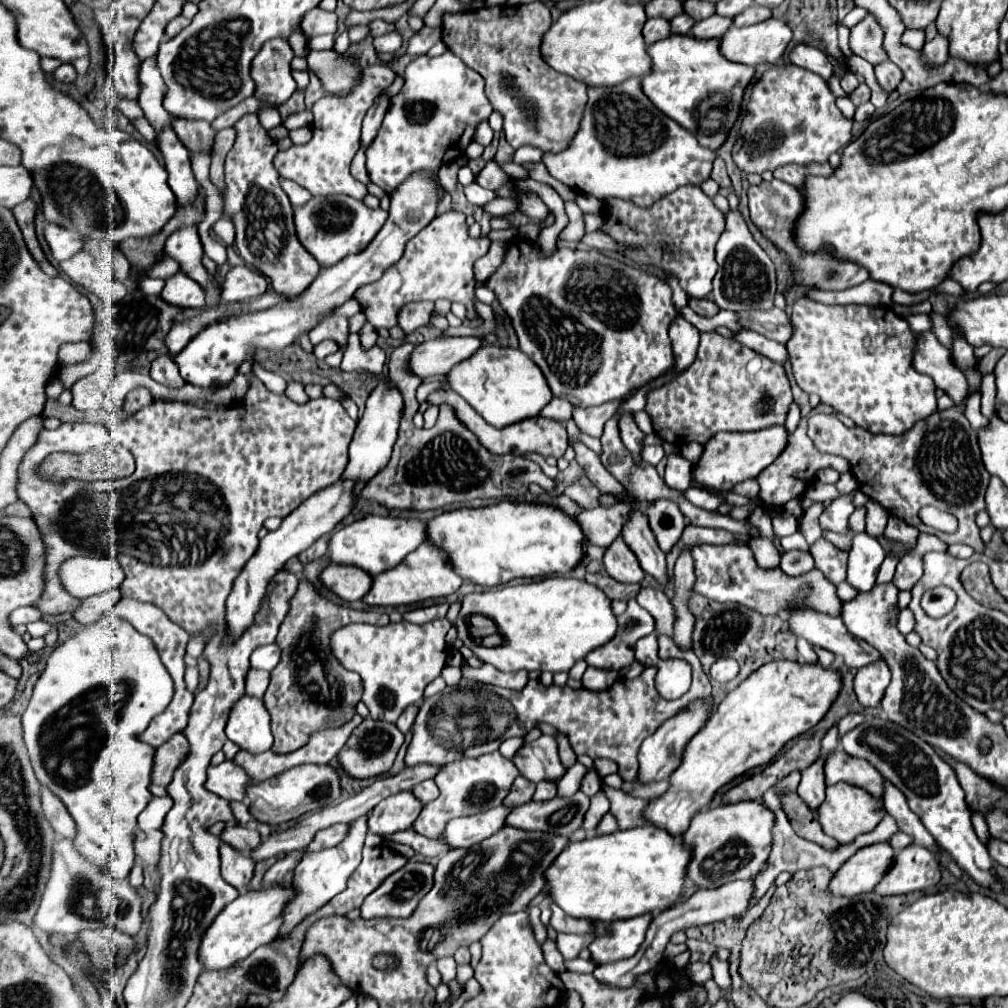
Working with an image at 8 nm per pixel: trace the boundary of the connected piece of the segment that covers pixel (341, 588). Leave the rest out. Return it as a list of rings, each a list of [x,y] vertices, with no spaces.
[[[329,565],[321,573],[321,581],[327,589],[337,593],[345,601],[359,601],[365,597],[365,591],[371,589],[373,575],[357,569],[355,565]]]

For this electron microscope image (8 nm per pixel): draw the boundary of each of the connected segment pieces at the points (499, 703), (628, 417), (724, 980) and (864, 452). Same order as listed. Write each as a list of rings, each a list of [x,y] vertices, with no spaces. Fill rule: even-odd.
[[[659,637],[661,659],[683,659],[693,669],[691,689],[675,701],[663,699],[655,689],[657,667],[647,667],[635,679],[619,679],[603,693],[591,693],[589,689],[571,689],[551,685],[545,687],[541,681],[529,681],[521,691],[507,691],[475,681],[447,687],[445,693],[425,699],[413,725],[413,739],[409,743],[405,763],[435,763],[447,765],[463,757],[479,757],[493,753],[509,737],[525,737],[539,723],[549,723],[565,733],[577,755],[589,755],[591,759],[611,759],[619,765],[619,775],[625,781],[637,777],[637,751],[649,735],[653,735],[661,723],[675,717],[689,703],[711,696],[709,677],[701,669],[701,663],[693,651],[681,651],[671,637]]]
[[[621,413],[619,421],[617,421],[619,433],[621,433],[621,441],[625,443],[625,447],[631,451],[631,455],[635,459],[639,459],[639,451],[643,447],[643,433],[639,431],[639,427],[635,425],[633,413]]]
[[[717,953],[711,955],[711,967],[713,967],[713,979],[717,981],[719,987],[729,989],[731,987],[731,977],[729,977],[729,961],[719,961]]]
[[[953,405],[945,411],[931,413],[925,421],[917,421],[905,437],[873,435],[861,427],[849,429],[833,415],[813,415],[809,419],[809,437],[821,453],[845,457],[851,463],[851,473],[857,479],[859,489],[887,509],[889,515],[903,519],[921,533],[937,535],[947,545],[965,543],[977,553],[983,551],[985,545],[979,537],[975,513],[979,511],[979,505],[985,505],[983,497],[991,475],[981,461],[977,433],[971,429],[959,407]],[[925,505],[953,513],[959,519],[959,529],[949,535],[923,525],[917,513]]]

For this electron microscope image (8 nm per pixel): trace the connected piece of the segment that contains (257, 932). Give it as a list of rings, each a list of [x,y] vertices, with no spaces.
[[[263,887],[257,891],[249,891],[239,895],[231,901],[215,919],[209,929],[201,935],[199,945],[199,961],[203,963],[203,971],[219,971],[235,965],[237,961],[249,957],[257,947],[267,945],[273,941],[275,933],[281,927],[283,907],[287,905],[289,897],[293,897],[293,889],[277,889],[277,887]]]

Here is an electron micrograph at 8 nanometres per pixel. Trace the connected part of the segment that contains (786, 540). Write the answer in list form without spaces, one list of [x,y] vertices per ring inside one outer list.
[[[799,535],[799,537],[783,537],[781,539],[781,545],[785,551],[791,551],[791,549],[799,549],[799,551],[809,551],[809,545],[807,541]]]

